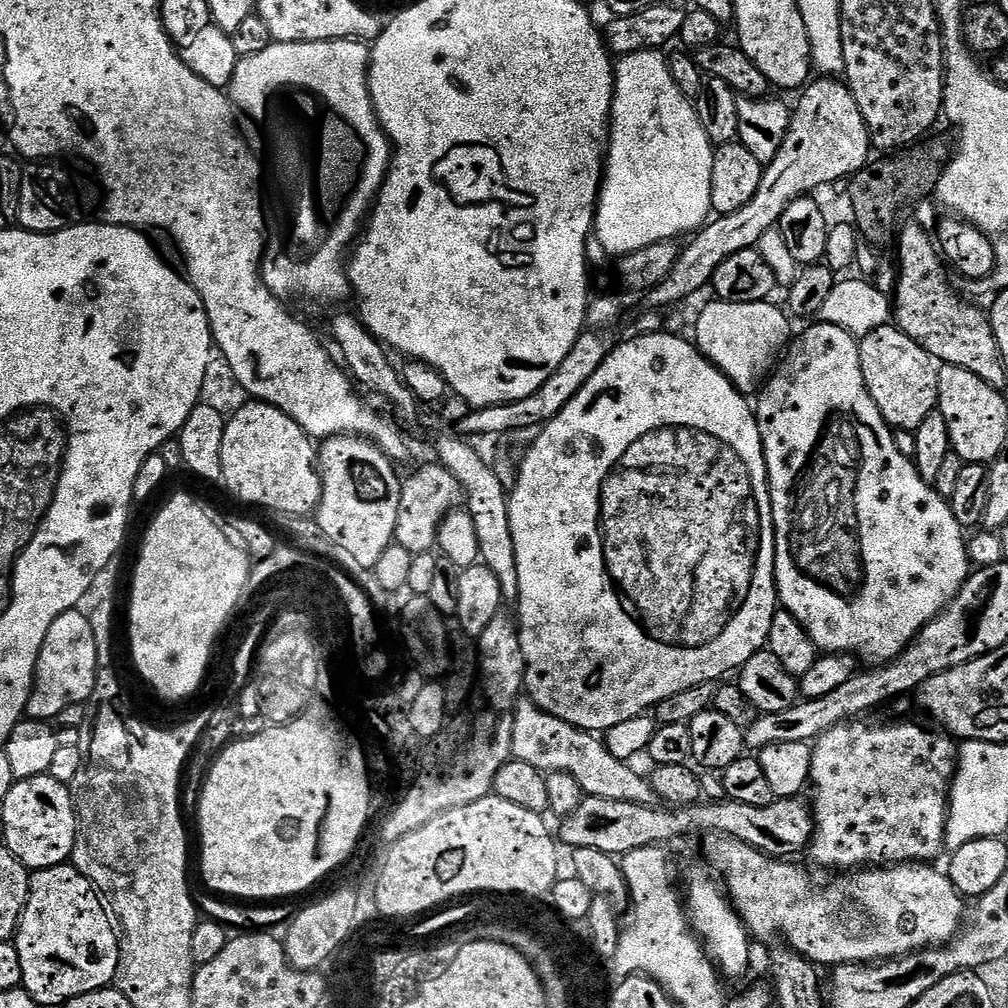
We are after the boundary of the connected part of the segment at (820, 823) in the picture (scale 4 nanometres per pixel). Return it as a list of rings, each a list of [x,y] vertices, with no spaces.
[[[863,719],[835,724],[816,737],[812,750],[812,778],[810,781],[812,800],[810,807],[814,817],[814,831],[806,853],[820,868],[840,868],[836,870],[864,870],[869,866],[891,866],[909,862],[936,862],[944,852],[944,832],[949,831],[948,813],[950,811],[950,793],[952,782],[956,778],[958,767],[958,744],[951,735],[943,731],[931,732],[912,720],[896,720],[893,724],[863,724]]]

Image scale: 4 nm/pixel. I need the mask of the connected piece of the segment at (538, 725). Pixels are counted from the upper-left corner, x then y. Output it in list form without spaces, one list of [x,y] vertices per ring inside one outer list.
[[[527,698],[519,701],[514,726],[514,742],[512,751],[517,757],[541,770],[552,772],[569,772],[575,776],[585,793],[590,796],[605,796],[615,800],[638,800],[648,802],[653,799],[654,791],[651,783],[644,780],[631,767],[631,763],[614,758],[610,754],[607,743],[600,740],[595,731],[587,727],[575,728],[568,720],[539,708]]]

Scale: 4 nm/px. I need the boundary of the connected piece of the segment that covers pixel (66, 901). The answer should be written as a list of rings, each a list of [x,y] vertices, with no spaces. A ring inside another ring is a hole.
[[[72,862],[51,864],[32,876],[28,905],[20,917],[20,926],[14,937],[20,952],[20,970],[25,981],[33,980],[52,1000],[67,1002],[84,992],[107,988],[113,983],[116,971],[122,968],[122,936],[116,933],[116,924],[104,905],[98,889],[88,876],[83,876]]]

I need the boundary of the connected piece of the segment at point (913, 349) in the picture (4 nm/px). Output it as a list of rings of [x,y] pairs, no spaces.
[[[887,326],[866,334],[859,346],[864,381],[882,418],[893,430],[915,432],[932,412],[937,411],[941,365],[898,326]]]

